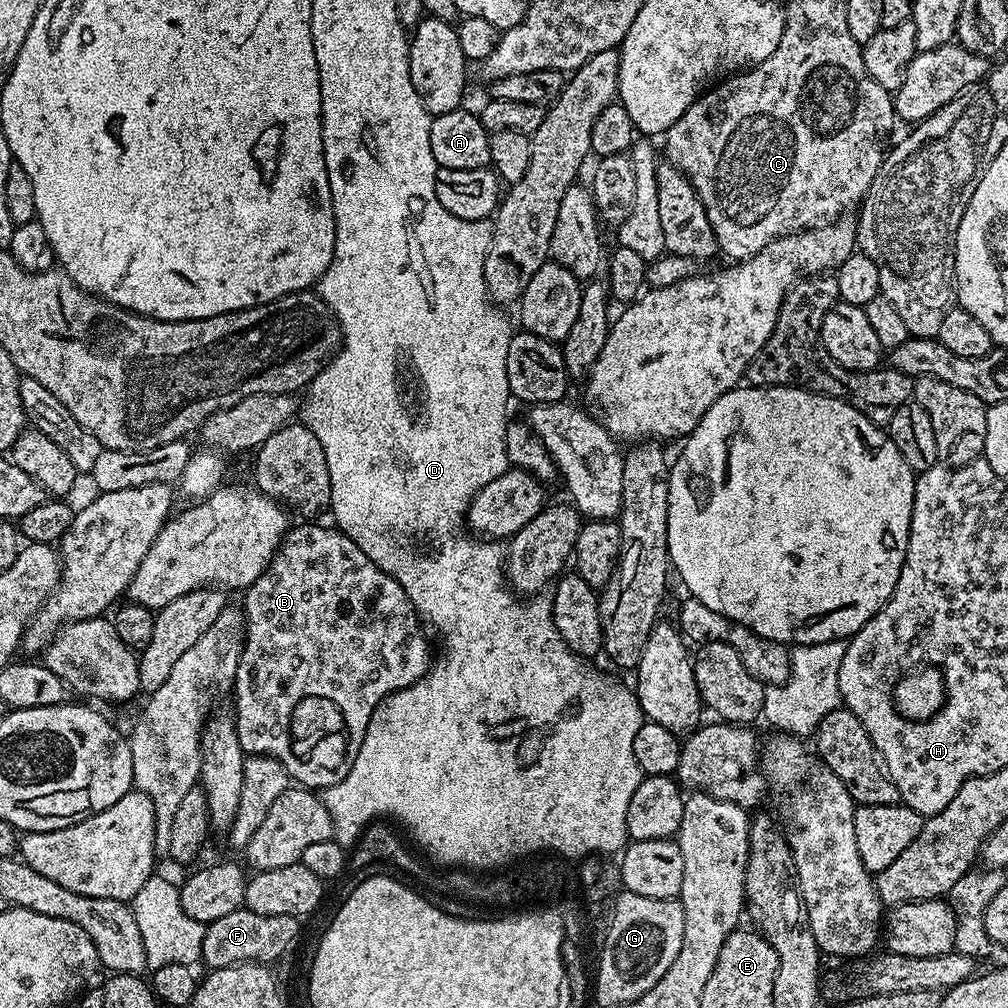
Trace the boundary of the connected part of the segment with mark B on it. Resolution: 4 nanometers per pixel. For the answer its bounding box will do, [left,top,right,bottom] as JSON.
[234,522,434,790]

